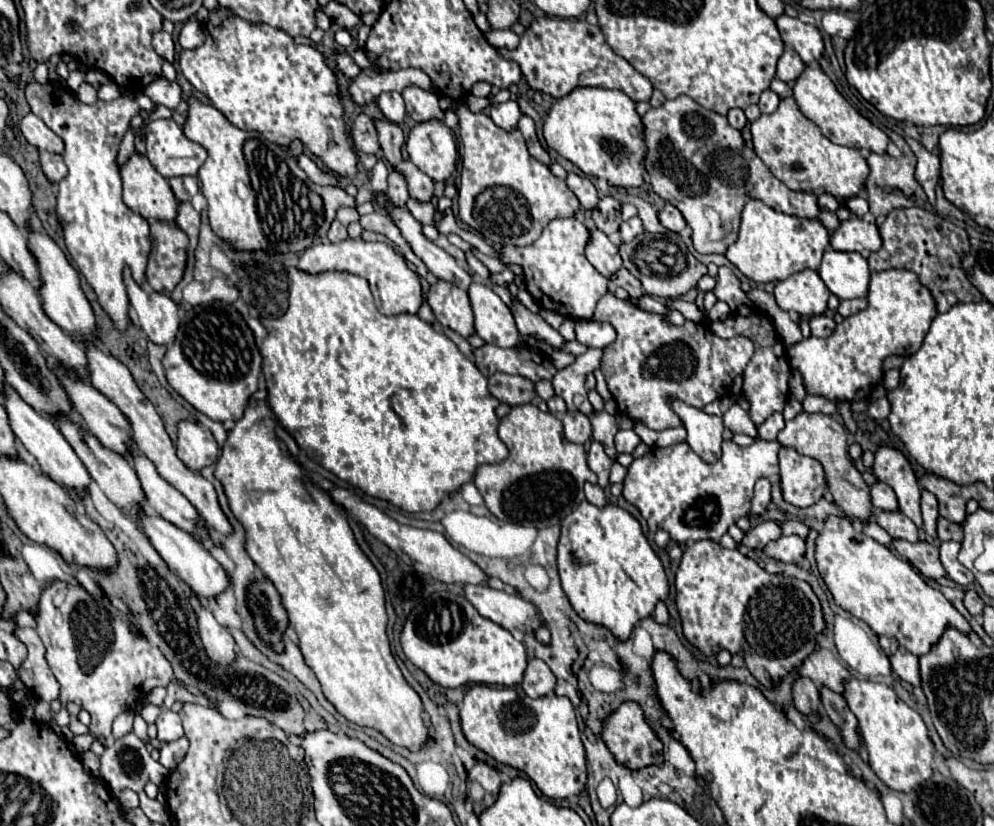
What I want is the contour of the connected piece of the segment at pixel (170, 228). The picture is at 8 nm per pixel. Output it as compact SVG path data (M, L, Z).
M151 220L151 252L145 270L147 284L157 292L171 292L185 270L187 234L175 222Z

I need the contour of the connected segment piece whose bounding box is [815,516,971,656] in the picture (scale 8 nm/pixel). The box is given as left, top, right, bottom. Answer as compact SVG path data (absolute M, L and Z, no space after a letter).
M825 518L823 530L815 540L815 562L835 604L867 622L875 634L897 638L899 644L915 656L927 654L941 638L945 626L955 626L965 634L971 632L967 620L939 590L931 588L909 562L895 556L889 546L855 530L847 518Z

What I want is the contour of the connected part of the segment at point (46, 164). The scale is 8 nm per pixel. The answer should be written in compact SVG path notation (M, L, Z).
M43 152L41 154L41 168L43 168L45 176L49 178L49 182L61 182L67 176L67 166L59 154Z

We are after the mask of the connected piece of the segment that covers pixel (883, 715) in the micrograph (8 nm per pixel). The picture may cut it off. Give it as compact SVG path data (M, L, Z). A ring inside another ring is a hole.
M851 676L843 680L843 698L859 720L859 728L869 752L869 766L891 790L911 792L929 780L933 772L933 742L929 740L927 726L921 716L895 694L891 686Z

